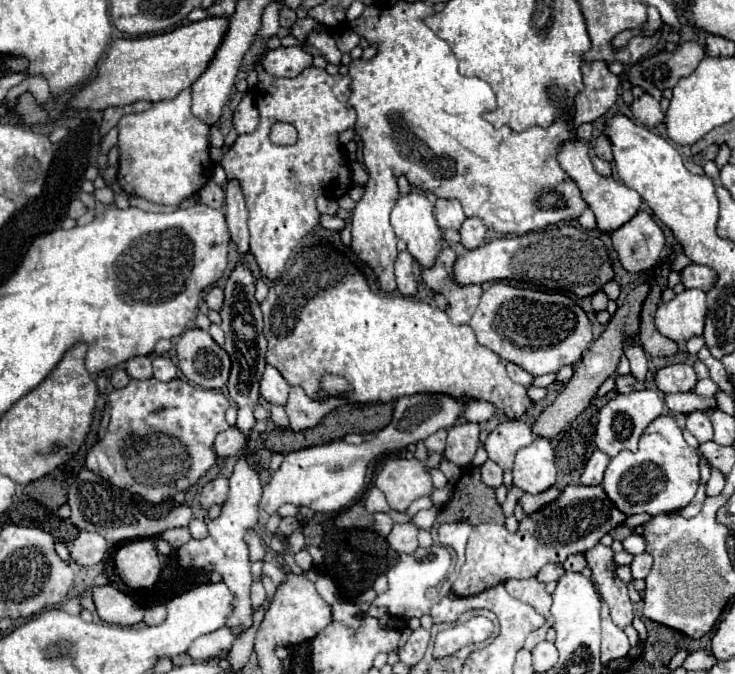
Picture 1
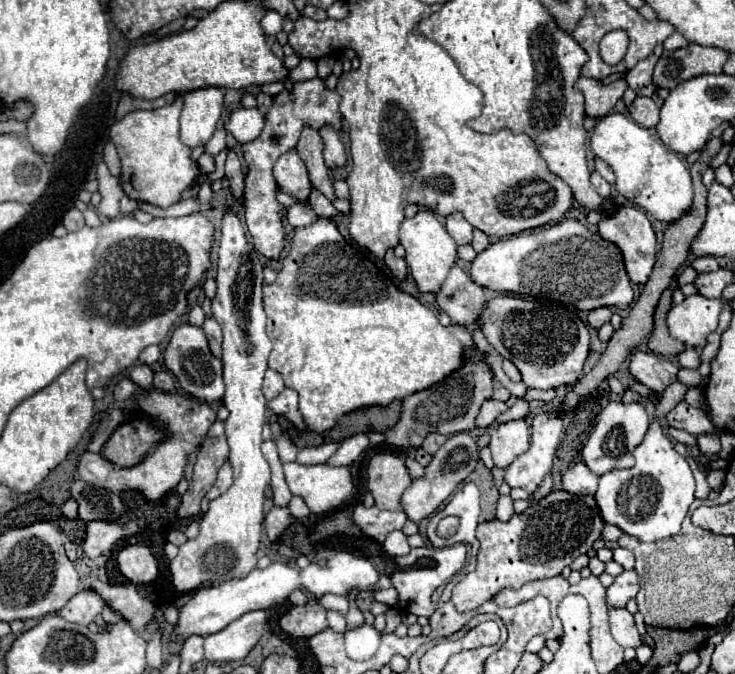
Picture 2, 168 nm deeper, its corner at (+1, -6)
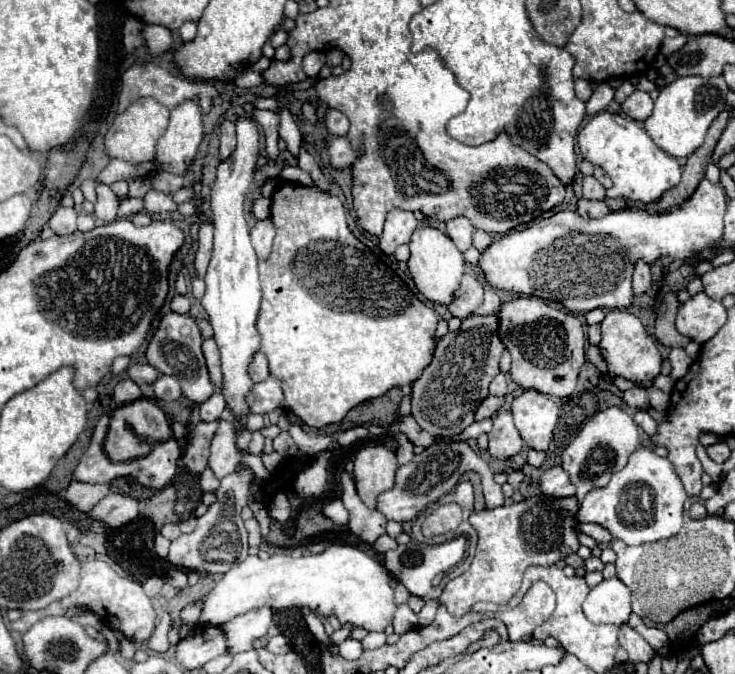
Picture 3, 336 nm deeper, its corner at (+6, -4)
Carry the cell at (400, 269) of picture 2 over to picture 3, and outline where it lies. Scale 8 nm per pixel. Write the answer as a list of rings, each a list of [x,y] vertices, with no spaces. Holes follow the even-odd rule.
[[[392,210],[386,218],[384,224],[384,232],[380,236],[380,250],[386,256],[394,254],[394,248],[400,244],[408,244],[410,242],[410,234],[418,228],[418,220],[414,218],[412,212],[406,210]]]

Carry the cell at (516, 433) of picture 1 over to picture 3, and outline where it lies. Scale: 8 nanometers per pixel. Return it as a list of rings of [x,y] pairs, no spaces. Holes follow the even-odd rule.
[[[500,410],[494,416],[494,428],[488,434],[490,436],[490,446],[488,452],[494,460],[506,460],[512,458],[514,454],[518,454],[524,446],[524,440],[520,438],[514,420],[512,420],[512,412],[508,410]]]

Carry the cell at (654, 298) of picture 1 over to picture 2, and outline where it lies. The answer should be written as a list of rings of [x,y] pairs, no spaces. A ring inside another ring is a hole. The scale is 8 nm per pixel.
[[[665,290],[661,300],[659,300],[659,306],[655,310],[655,328],[653,328],[653,334],[649,338],[649,350],[653,350],[659,356],[665,356],[665,358],[673,358],[673,356],[677,356],[685,350],[685,344],[675,340],[669,334],[669,328],[667,328],[667,322],[665,322],[671,304],[673,304],[671,302],[671,292]]]

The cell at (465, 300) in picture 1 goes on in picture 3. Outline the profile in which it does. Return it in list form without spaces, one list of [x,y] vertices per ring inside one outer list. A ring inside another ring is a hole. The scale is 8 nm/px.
[[[464,274],[460,288],[454,294],[454,300],[448,304],[448,312],[452,316],[464,320],[482,304],[482,296],[484,296],[482,284],[474,276]]]

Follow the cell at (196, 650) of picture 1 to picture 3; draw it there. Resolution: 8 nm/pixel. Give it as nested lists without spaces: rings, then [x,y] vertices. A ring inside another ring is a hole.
[[[258,608],[250,610],[238,618],[232,618],[230,622],[222,624],[226,650],[230,654],[238,654],[244,650],[252,650],[256,640],[262,640],[272,624],[272,610],[270,608]]]

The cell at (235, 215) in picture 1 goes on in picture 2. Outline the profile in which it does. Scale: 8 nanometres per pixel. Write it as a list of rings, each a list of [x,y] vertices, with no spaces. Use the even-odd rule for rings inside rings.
[[[227,148],[227,162],[225,162],[225,178],[231,184],[233,190],[233,198],[243,196],[243,168],[241,168],[241,160],[239,154],[231,148]]]

